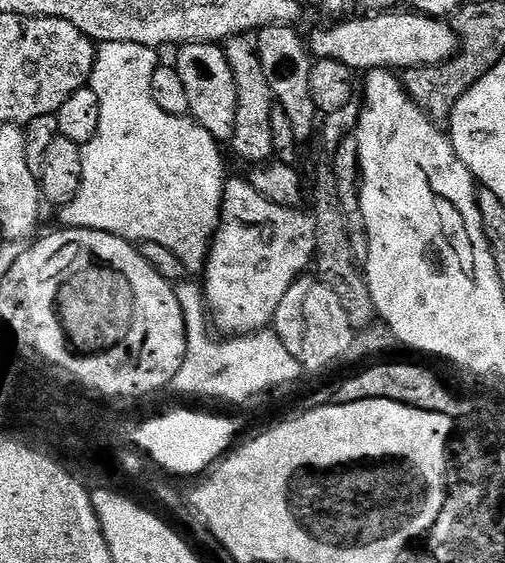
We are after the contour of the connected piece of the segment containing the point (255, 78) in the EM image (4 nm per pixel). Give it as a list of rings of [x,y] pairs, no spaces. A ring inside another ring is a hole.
[[[238,35],[228,38],[223,45],[227,64],[231,67],[231,75],[235,75],[235,131],[231,148],[241,161],[250,161],[256,167],[268,162],[273,157],[275,138],[271,132],[271,111],[275,104],[267,75],[263,71],[263,63],[259,63],[256,44],[248,36]]]

